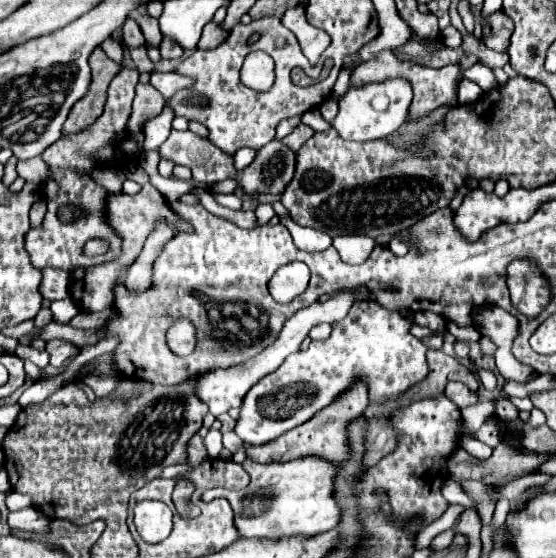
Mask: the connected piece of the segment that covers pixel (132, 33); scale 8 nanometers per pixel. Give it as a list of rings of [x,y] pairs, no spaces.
[[[126,20],[122,26],[122,44],[128,48],[138,48],[144,44],[144,36],[142,30],[138,28],[138,24],[134,20]]]

